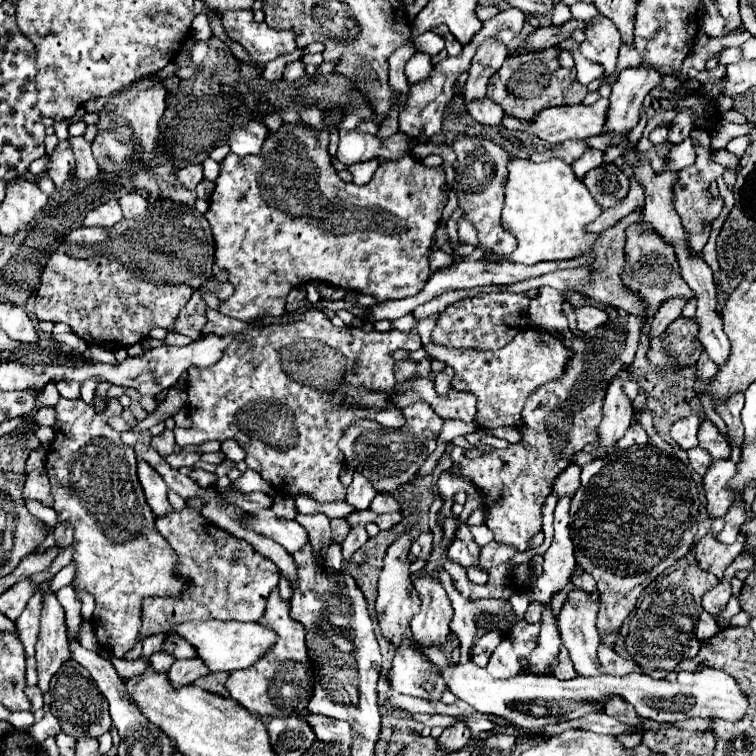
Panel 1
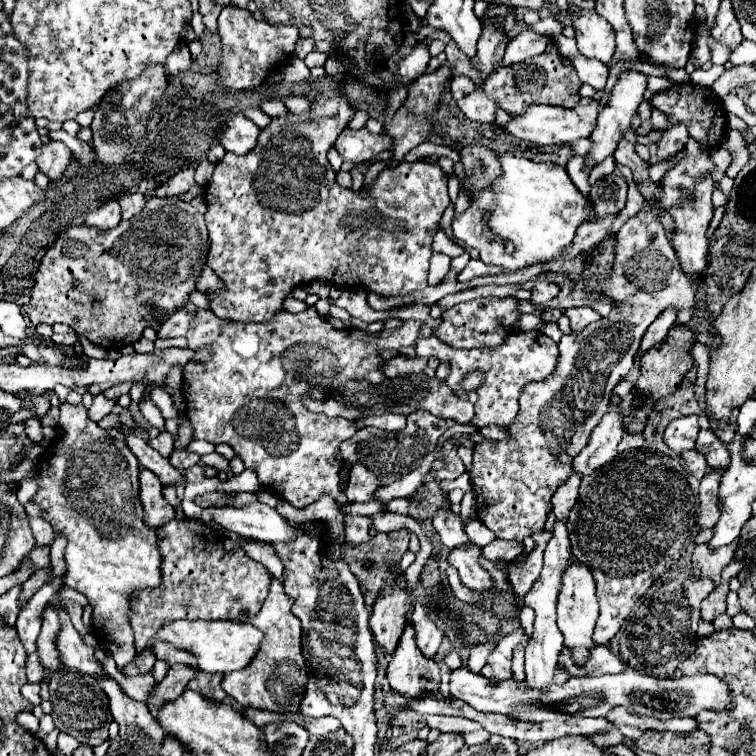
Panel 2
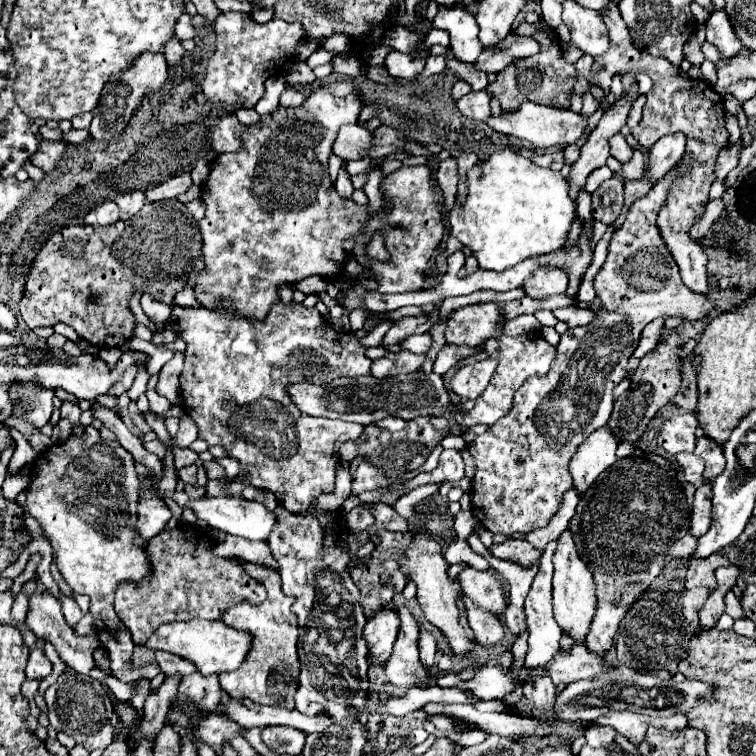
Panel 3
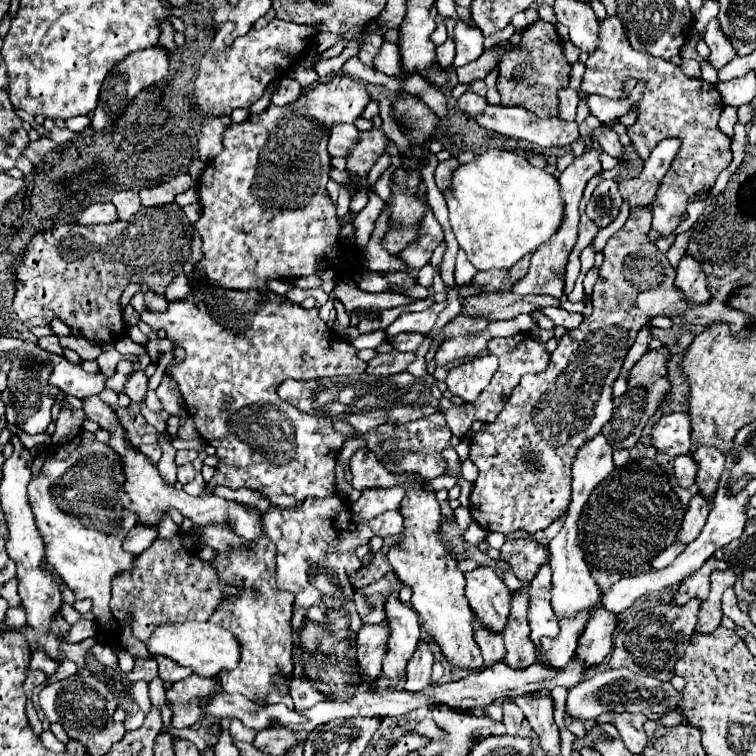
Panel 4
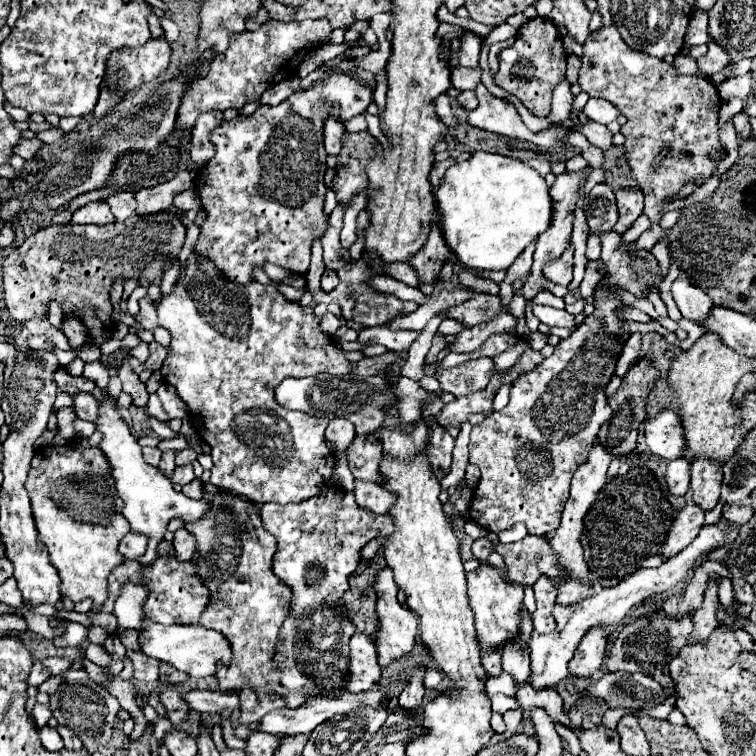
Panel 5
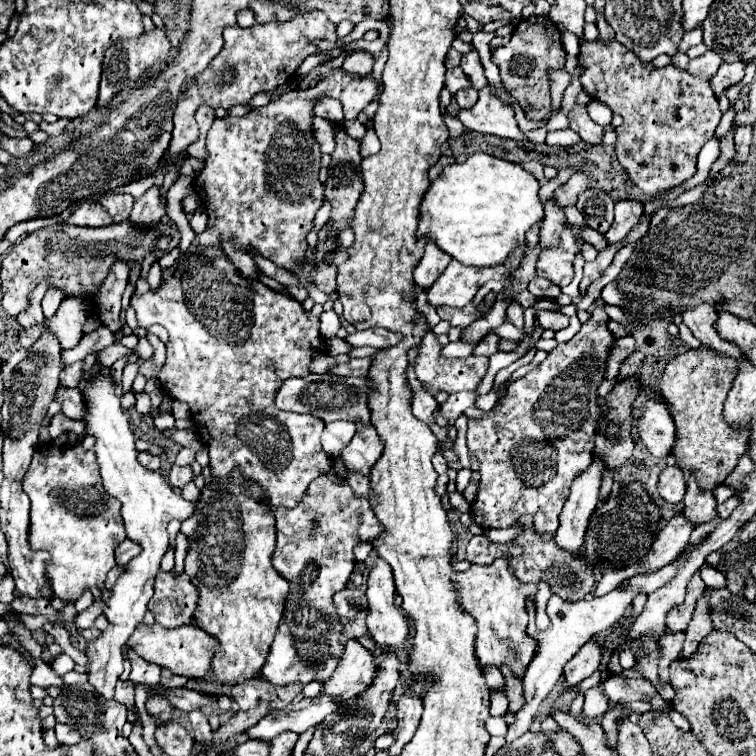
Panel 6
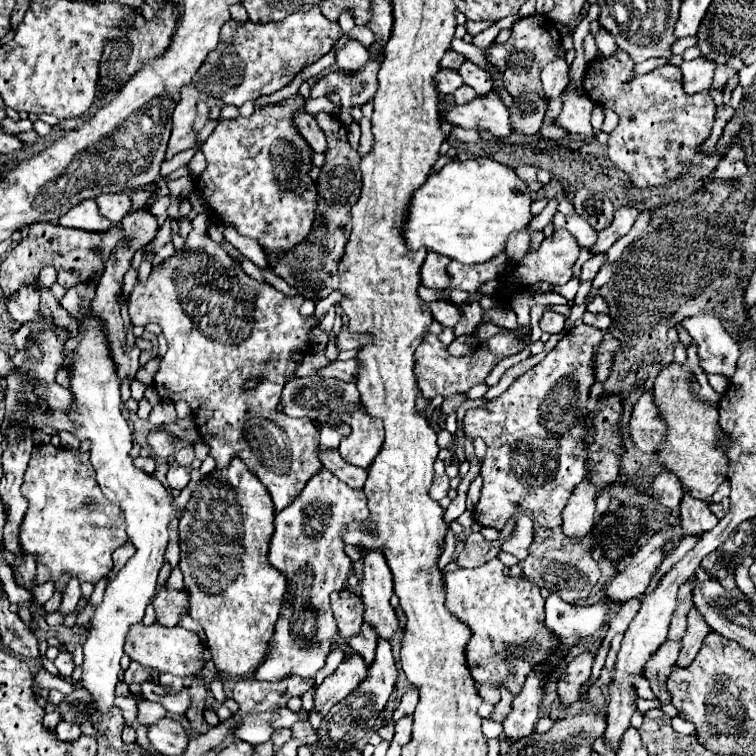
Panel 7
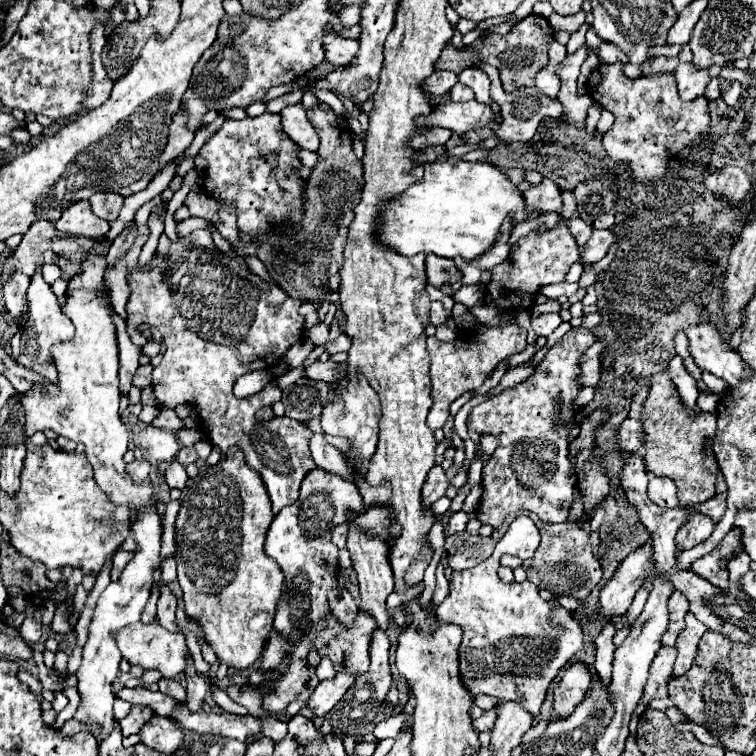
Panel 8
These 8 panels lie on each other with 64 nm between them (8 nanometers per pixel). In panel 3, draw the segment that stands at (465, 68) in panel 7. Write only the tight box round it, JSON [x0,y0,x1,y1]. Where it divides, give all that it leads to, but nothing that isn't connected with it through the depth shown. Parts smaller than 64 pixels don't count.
[434,6,482,62]

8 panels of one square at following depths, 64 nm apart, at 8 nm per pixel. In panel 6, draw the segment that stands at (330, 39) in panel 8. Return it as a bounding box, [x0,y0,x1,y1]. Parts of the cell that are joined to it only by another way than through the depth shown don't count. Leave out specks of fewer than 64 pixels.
[342,50,374,76]

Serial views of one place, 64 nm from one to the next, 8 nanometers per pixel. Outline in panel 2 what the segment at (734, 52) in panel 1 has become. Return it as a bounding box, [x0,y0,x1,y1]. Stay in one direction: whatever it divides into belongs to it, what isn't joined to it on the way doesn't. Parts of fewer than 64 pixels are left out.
[709,44,732,65]

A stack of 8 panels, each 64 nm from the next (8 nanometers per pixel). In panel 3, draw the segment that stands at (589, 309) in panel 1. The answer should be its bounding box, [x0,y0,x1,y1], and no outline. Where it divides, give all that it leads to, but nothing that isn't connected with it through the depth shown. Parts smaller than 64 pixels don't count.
[552,308,594,328]

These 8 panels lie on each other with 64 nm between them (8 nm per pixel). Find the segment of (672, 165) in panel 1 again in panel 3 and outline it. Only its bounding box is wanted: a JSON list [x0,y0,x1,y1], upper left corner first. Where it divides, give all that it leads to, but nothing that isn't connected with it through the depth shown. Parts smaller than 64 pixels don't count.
[613,178,652,230]

